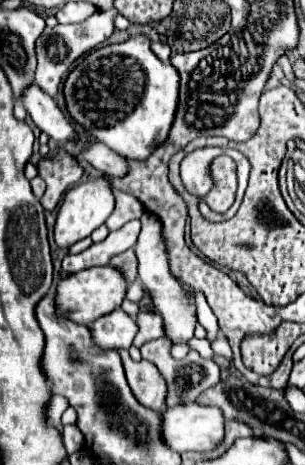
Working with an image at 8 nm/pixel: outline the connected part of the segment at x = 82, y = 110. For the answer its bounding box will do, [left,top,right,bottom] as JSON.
[64,34,180,162]

